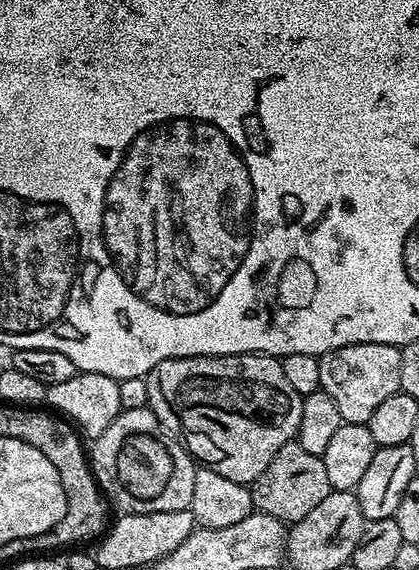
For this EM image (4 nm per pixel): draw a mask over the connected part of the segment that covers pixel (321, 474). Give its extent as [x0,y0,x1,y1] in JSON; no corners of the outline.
[251,440,333,523]

